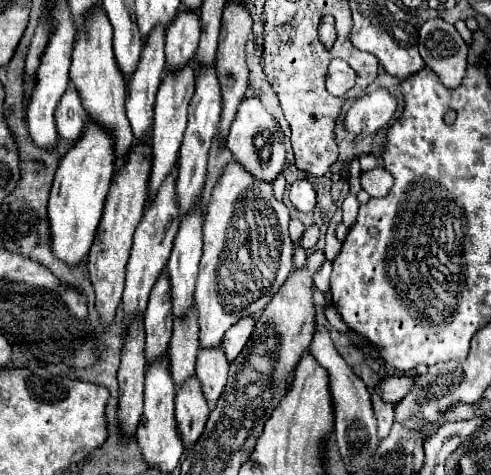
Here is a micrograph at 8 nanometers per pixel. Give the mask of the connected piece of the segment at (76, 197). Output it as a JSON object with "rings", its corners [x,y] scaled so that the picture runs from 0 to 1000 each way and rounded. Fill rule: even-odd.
{"rings":[[[187,257],[171,274],[167,299],[155,299],[147,316],[122,333],[122,349],[110,371],[110,392],[98,421],[98,467],[102,467],[102,526],[114,543],[138,560],[159,560],[179,539],[191,509],[196,484],[208,463],[212,421],[232,375],[232,333],[228,303]]]}

